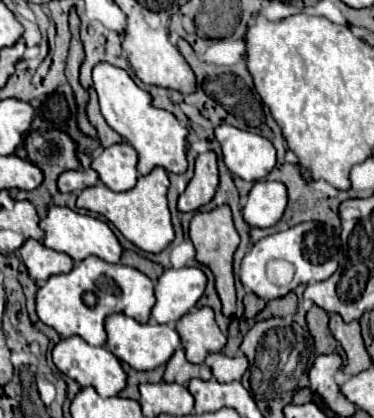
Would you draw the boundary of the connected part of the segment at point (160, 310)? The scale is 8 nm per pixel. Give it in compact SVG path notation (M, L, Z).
M199 267L167 269L155 285L157 303L151 317L157 323L175 323L201 299L207 277Z

